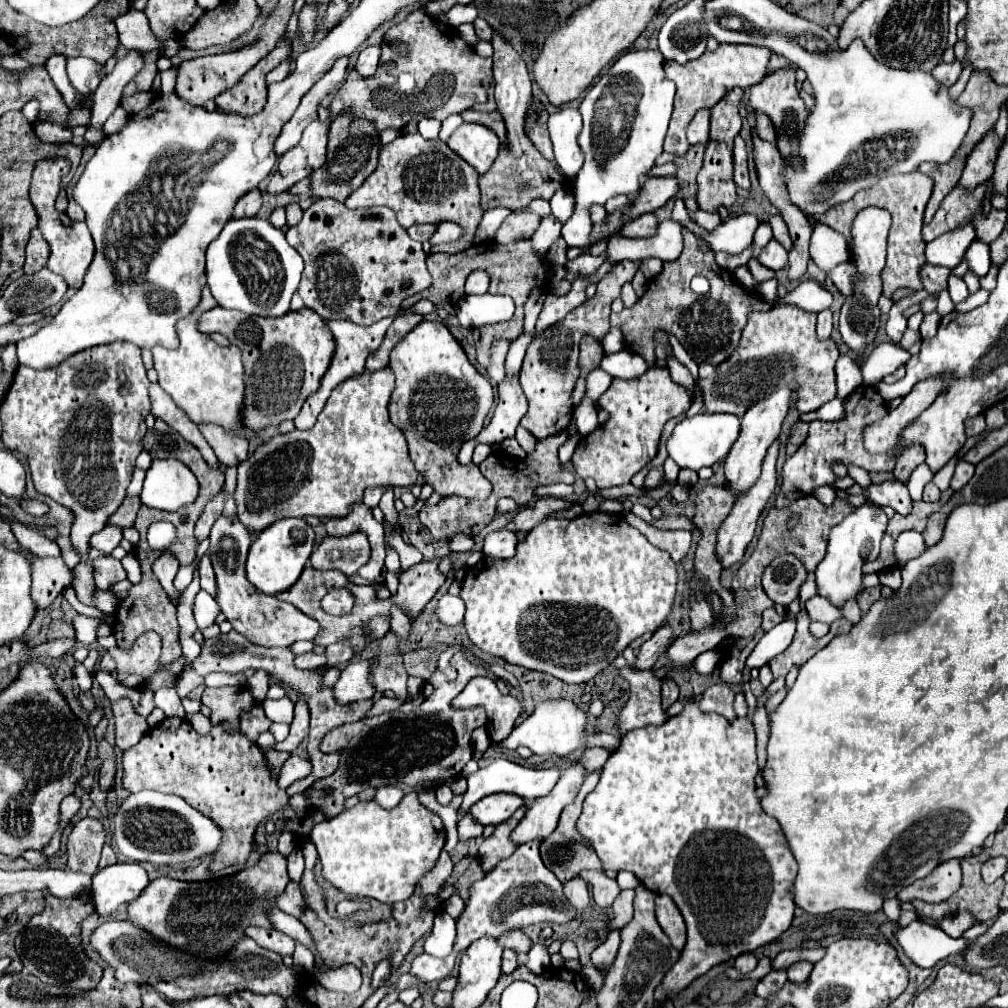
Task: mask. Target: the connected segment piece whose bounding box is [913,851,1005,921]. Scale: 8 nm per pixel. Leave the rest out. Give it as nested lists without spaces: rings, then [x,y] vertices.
[[[983,851],[979,855],[973,855],[965,861],[961,861],[961,867],[963,867],[961,889],[953,897],[949,897],[943,903],[937,903],[937,905],[913,901],[917,911],[927,917],[933,917],[933,919],[941,919],[945,913],[955,911],[955,909],[969,909],[977,921],[989,921],[989,919],[997,917],[999,915],[997,903],[1001,899],[1005,881],[995,881],[991,885],[983,883],[979,869],[989,857],[991,857],[991,853]]]

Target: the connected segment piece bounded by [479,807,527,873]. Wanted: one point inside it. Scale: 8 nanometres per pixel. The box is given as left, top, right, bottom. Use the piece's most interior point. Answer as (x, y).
(496, 848)

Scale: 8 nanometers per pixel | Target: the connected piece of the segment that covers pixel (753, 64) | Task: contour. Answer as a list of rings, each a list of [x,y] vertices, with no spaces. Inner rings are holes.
[[[719,45],[715,51],[705,51],[697,61],[689,61],[685,65],[679,65],[675,61],[665,61],[665,73],[677,85],[675,111],[669,125],[669,133],[665,137],[665,151],[683,157],[689,151],[689,141],[685,131],[691,119],[695,117],[695,113],[705,107],[711,109],[715,101],[719,101],[733,87],[749,89],[757,85],[767,75],[765,69],[769,55],[771,55],[769,49],[763,47],[759,49],[755,45]]]

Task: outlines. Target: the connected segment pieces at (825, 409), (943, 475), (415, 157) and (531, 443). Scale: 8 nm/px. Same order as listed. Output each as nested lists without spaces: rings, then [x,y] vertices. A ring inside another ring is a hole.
[[[833,399],[829,403],[825,403],[821,409],[817,411],[811,411],[811,413],[801,413],[799,419],[805,421],[805,423],[811,423],[815,419],[821,419],[821,421],[835,421],[839,419],[839,407],[841,407],[841,401],[839,399]]]
[[[954,456],[941,470],[939,470],[933,478],[933,483],[940,489],[941,492],[950,487],[950,482],[954,474],[955,465],[958,462],[958,457]]]
[[[419,133],[401,135],[381,149],[375,173],[371,173],[371,177],[367,177],[367,181],[363,181],[351,197],[347,197],[345,205],[349,209],[387,205],[395,209],[403,227],[411,227],[415,223],[453,221],[465,229],[465,237],[455,243],[444,244],[439,247],[439,252],[459,253],[471,247],[471,239],[483,217],[483,209],[479,207],[477,177],[479,173],[475,173],[475,169],[471,169],[471,165],[467,165],[443,141],[427,141]]]
[[[519,426],[516,430],[515,438],[527,453],[532,453],[533,449],[535,449],[537,439],[525,428]]]

